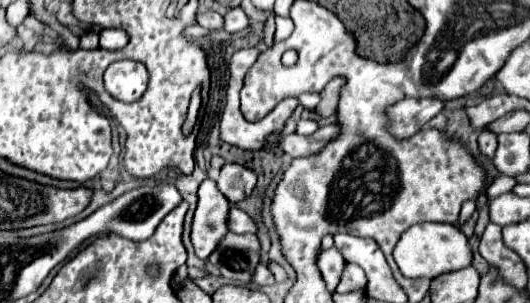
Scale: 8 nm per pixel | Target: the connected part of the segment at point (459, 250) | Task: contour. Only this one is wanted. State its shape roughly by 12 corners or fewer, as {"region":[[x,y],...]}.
{"region":[[421,222],[405,230],[393,258],[407,278],[467,268],[459,226]]}

